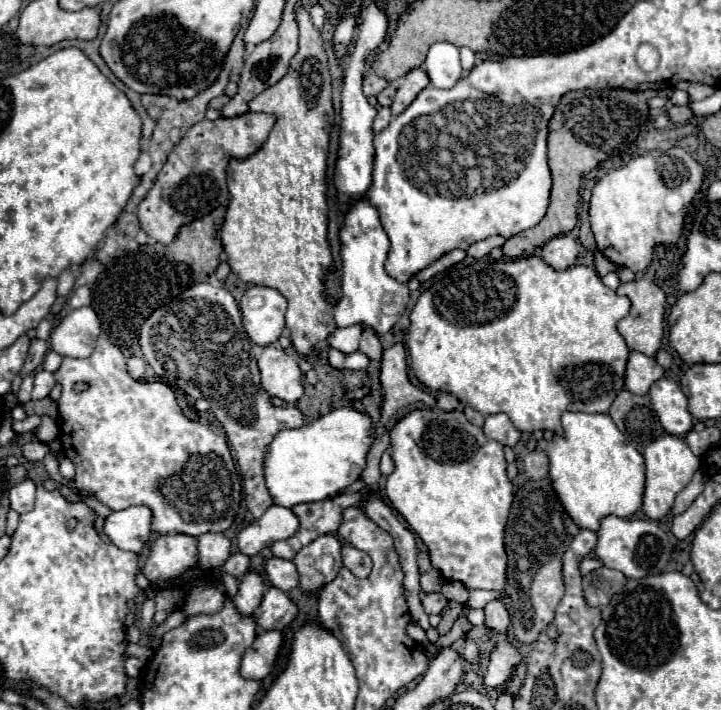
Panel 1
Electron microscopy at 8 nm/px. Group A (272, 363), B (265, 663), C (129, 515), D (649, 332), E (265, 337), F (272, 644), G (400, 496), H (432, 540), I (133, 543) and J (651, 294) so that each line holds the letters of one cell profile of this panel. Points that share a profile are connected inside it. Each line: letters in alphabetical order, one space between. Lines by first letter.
A
B F
C I
D J
E
G H

